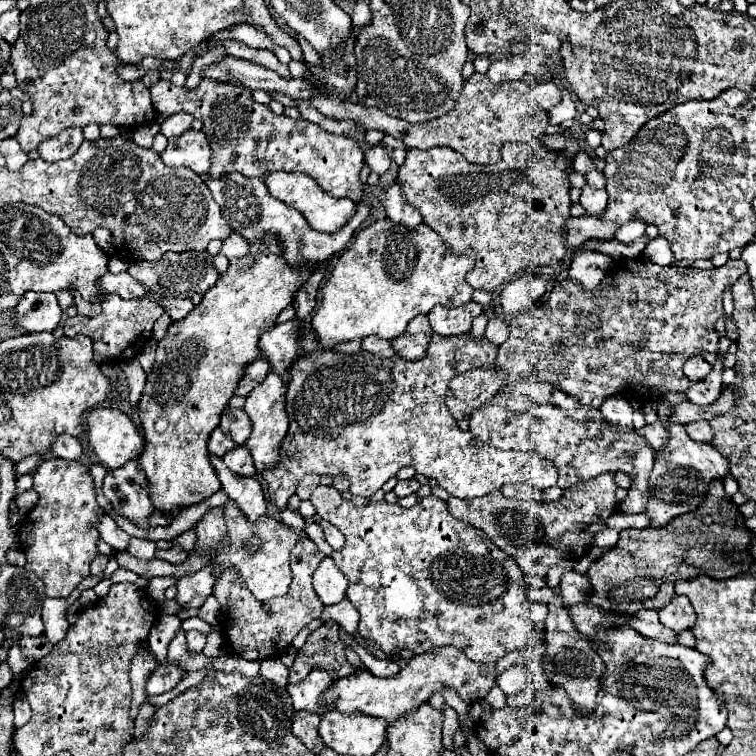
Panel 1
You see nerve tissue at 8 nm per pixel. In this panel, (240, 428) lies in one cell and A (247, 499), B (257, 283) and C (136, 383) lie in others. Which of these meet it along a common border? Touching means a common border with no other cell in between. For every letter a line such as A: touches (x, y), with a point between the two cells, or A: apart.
A: apart
B: touches (221, 416)
C: apart

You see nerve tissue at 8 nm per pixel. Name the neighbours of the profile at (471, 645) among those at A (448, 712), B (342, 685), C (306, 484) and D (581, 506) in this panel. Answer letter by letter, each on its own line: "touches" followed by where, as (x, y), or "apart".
A: apart
B: touches (461, 651)
C: touches (313, 490)
D: touches (485, 535)

